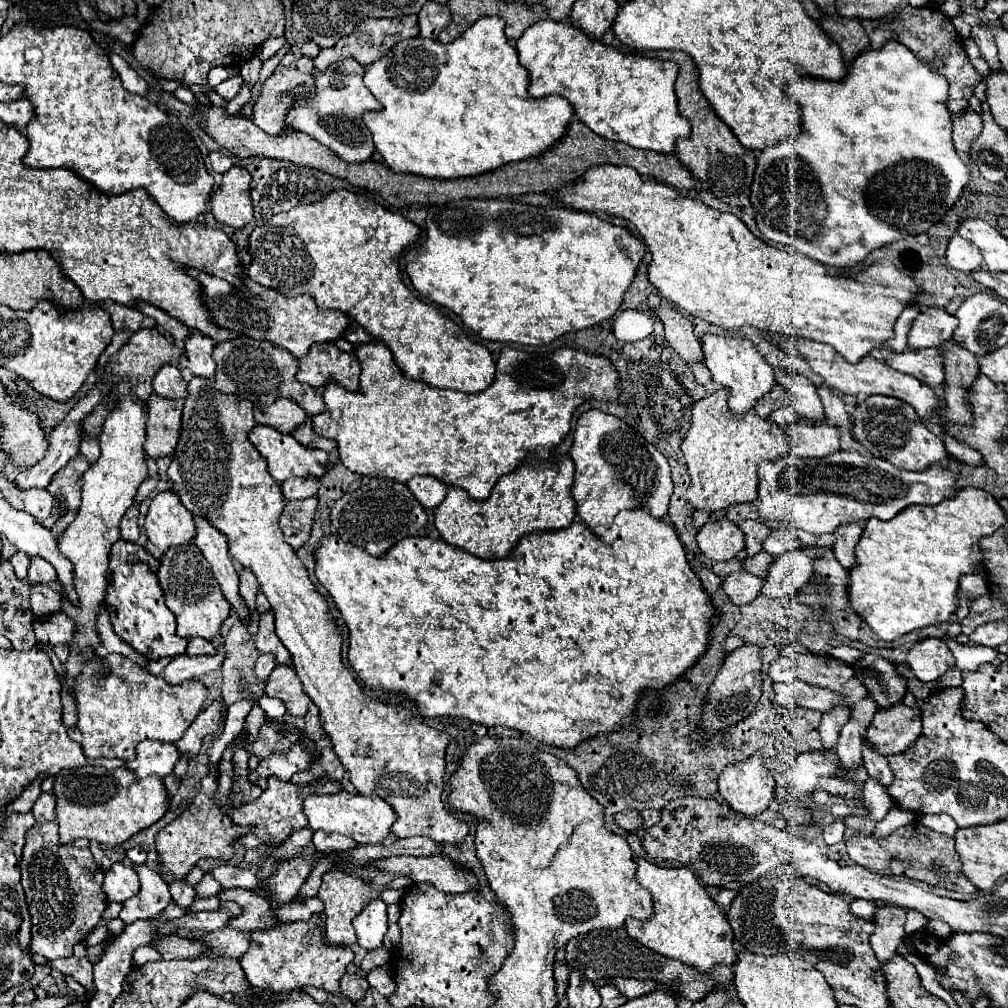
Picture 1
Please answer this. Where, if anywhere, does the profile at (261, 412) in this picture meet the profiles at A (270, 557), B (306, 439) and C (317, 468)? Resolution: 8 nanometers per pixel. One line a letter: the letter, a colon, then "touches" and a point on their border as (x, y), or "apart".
A: touches (253, 414)
B: touches (299, 426)
C: touches (274, 427)

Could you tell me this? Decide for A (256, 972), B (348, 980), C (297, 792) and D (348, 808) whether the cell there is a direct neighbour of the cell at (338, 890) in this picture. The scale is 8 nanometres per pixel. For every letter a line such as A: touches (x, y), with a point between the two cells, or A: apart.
A: touches (326, 937)
B: apart
C: apart
D: apart

